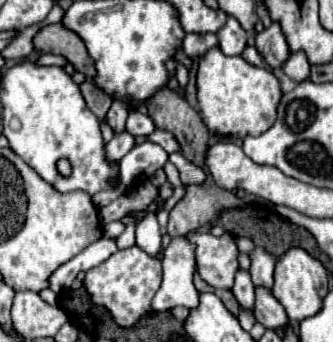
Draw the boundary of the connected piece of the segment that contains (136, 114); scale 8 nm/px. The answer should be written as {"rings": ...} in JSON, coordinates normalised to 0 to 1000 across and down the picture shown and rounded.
{"rings":[[[396,322],[378,351],[378,380],[390,380],[396,398],[444,398],[468,374],[462,374],[462,357],[450,351],[444,333],[432,333],[420,322]]]}

